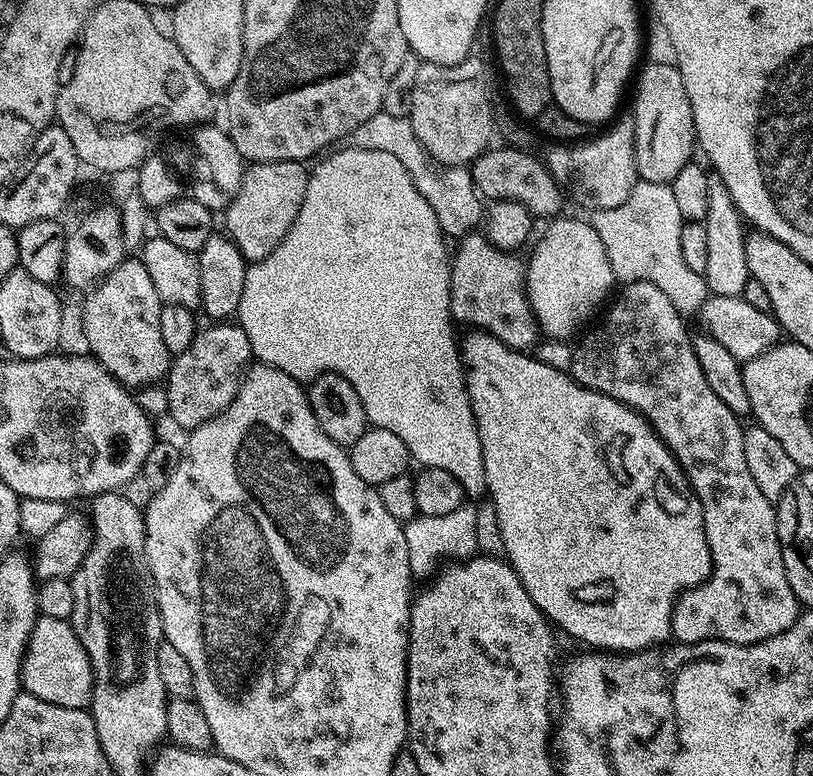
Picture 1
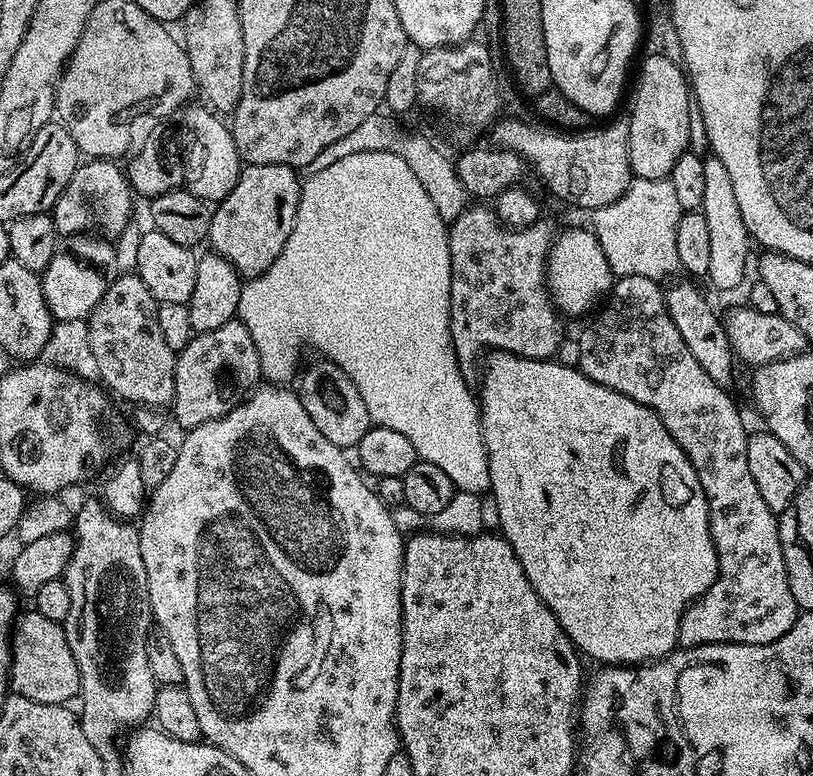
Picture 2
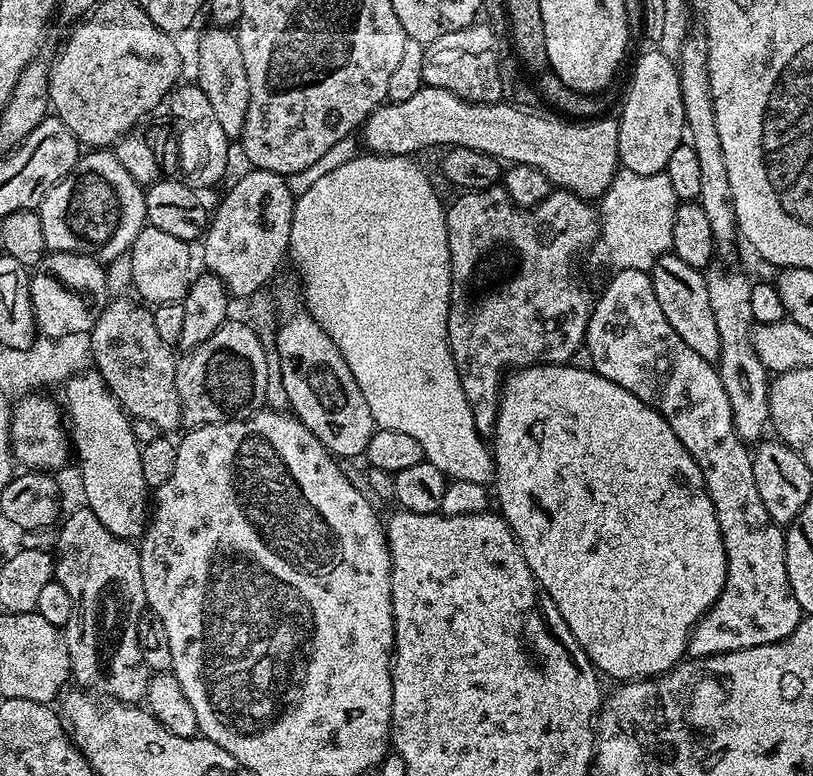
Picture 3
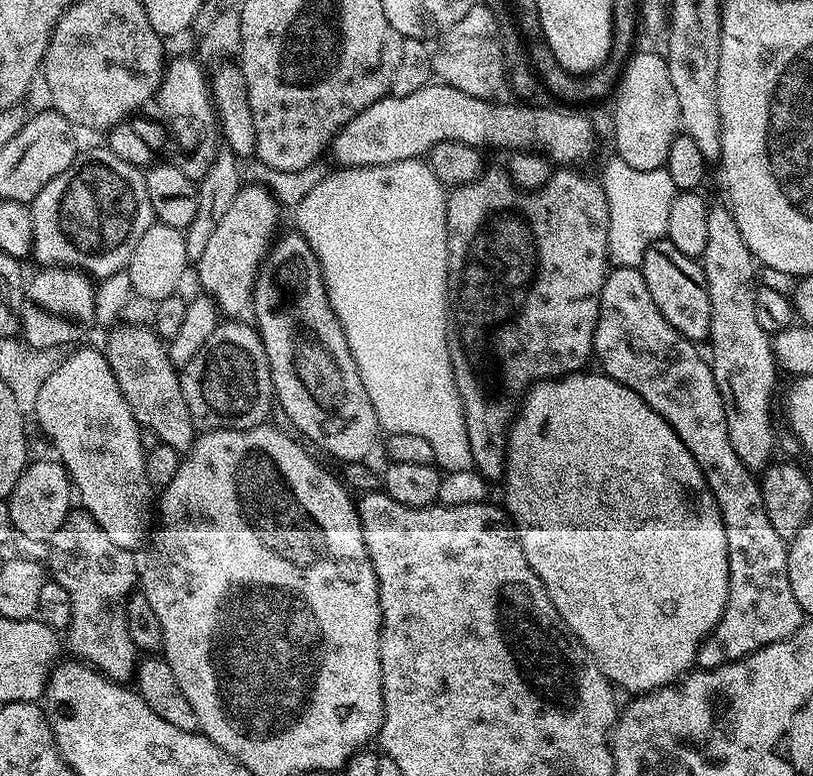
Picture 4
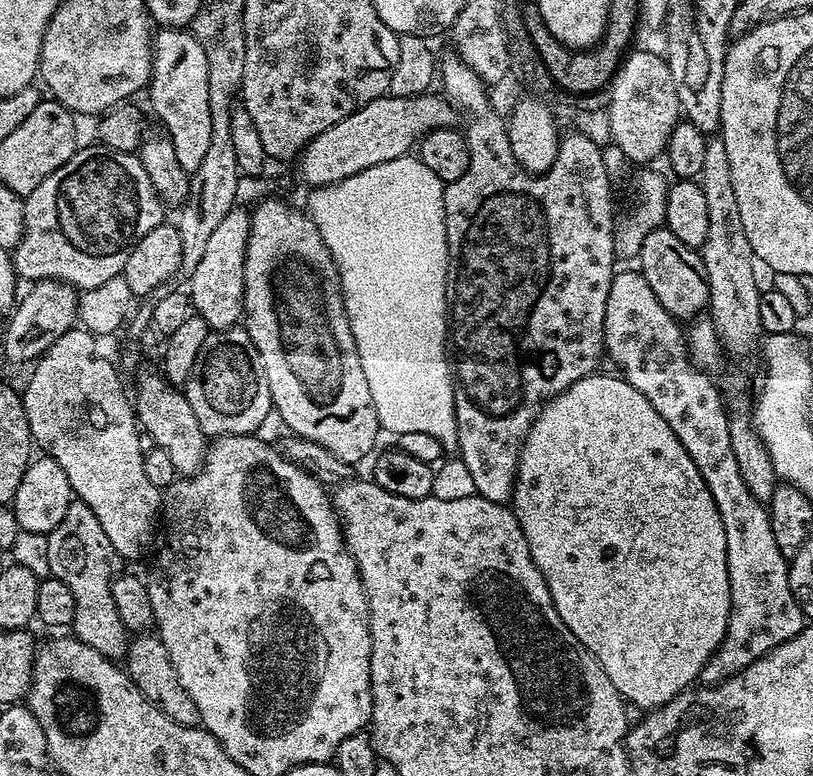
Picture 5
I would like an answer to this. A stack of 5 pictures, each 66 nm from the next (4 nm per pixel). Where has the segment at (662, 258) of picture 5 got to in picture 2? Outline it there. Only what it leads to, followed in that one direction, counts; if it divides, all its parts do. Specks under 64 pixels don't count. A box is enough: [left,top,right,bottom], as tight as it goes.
[664,279,736,389]

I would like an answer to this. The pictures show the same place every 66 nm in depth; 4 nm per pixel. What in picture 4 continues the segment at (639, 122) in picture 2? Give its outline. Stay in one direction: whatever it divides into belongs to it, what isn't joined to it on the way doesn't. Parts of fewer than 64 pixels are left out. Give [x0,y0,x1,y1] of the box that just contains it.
[612,52,681,170]

